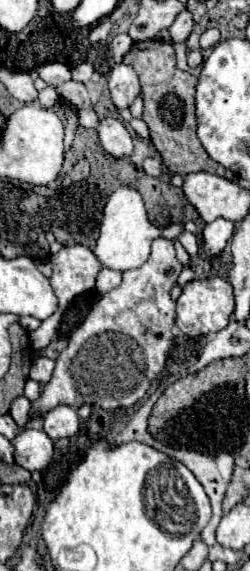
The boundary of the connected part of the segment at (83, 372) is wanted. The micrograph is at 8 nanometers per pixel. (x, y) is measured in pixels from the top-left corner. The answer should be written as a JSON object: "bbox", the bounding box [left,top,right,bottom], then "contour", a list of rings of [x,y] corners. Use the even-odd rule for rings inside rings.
{"bbox":[31,238,183,412],"contour":[[[157,238],[151,246],[147,262],[135,270],[123,272],[123,282],[101,296],[101,300],[87,314],[83,324],[69,336],[69,346],[59,354],[53,378],[43,386],[41,396],[31,404],[35,412],[47,412],[59,404],[79,408],[83,404],[101,404],[105,410],[127,408],[145,396],[153,378],[165,370],[167,356],[173,348],[173,324],[175,324],[175,300],[171,298],[171,288],[177,284],[183,264],[175,258],[173,242]]]}

